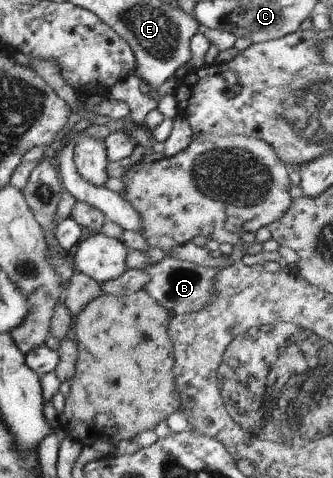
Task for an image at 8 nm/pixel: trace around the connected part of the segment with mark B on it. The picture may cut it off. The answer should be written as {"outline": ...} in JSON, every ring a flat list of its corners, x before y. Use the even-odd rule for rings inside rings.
{"outline":[[163,257,159,262,147,268,151,280,143,290,173,316,194,313,206,307,214,298,214,277,223,268,207,268,191,261,182,261,173,257]]}

